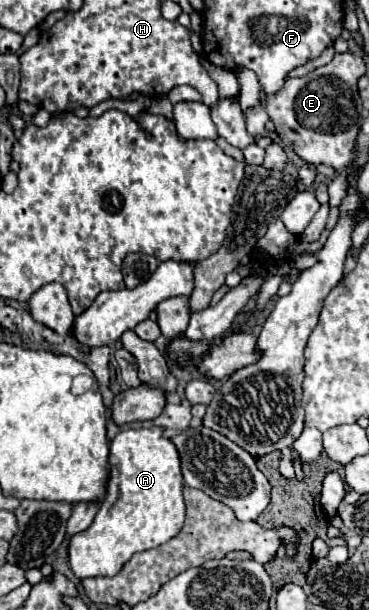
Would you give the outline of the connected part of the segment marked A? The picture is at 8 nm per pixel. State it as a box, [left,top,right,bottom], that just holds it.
[68,427,186,579]

